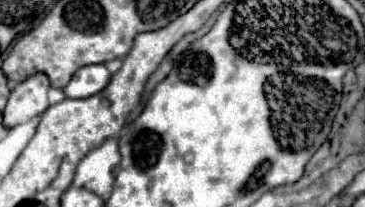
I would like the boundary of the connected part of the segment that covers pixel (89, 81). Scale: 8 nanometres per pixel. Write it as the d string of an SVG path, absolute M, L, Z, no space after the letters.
M85 65L73 75L73 79L63 91L71 99L83 99L101 93L109 81L111 81L111 73L105 65Z

